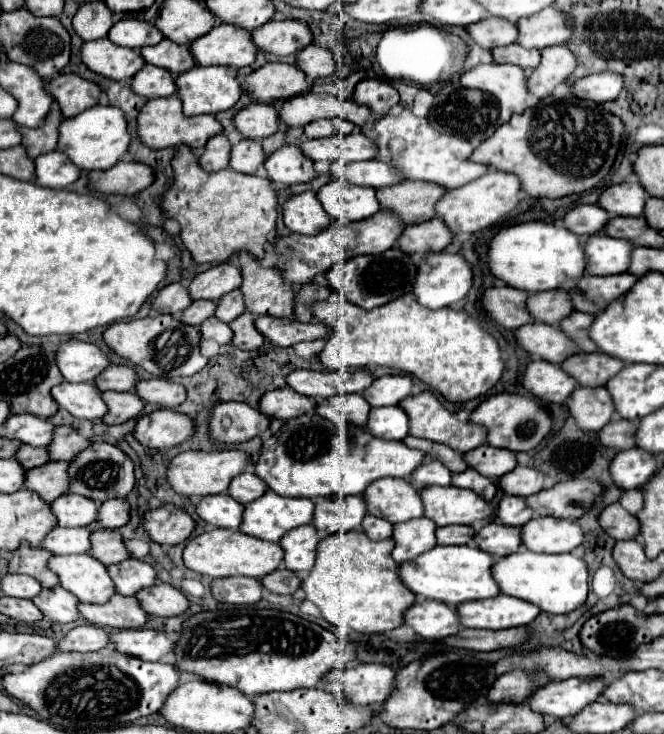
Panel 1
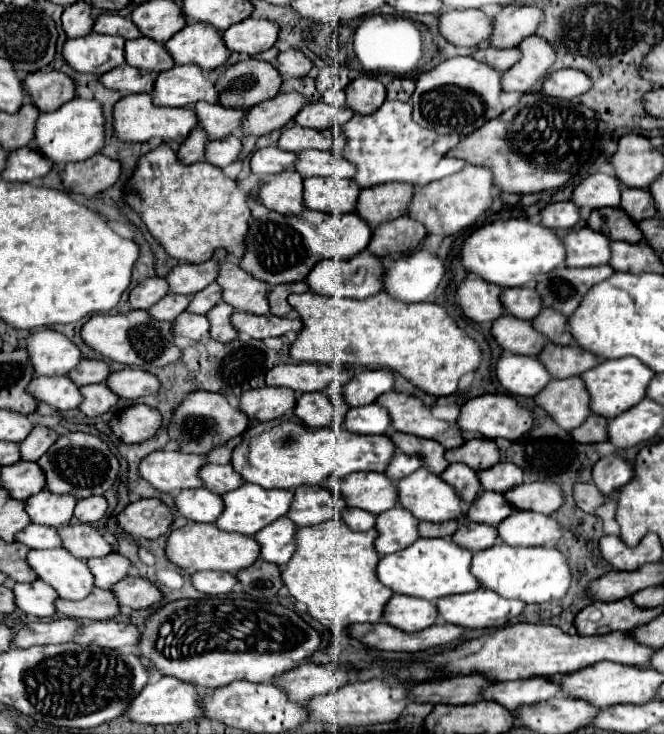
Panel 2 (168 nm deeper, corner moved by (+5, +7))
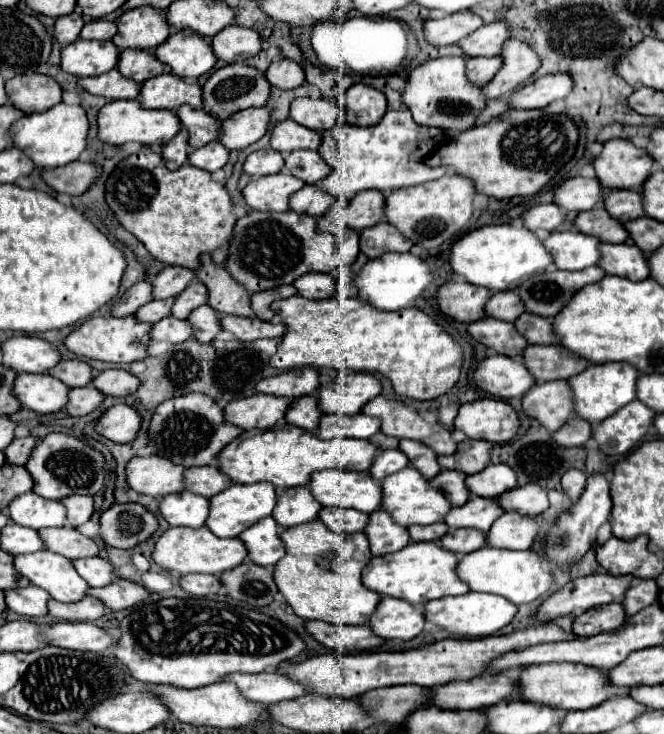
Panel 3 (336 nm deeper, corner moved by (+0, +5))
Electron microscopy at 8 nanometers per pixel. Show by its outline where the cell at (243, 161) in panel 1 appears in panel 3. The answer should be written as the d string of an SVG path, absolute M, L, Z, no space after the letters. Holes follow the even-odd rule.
M211 141L189 155L189 165L213 173L221 169L227 163L227 159L229 159L229 149L225 149L219 141Z

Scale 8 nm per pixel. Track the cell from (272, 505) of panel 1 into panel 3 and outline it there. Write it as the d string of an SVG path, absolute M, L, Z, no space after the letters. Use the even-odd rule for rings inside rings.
M267 481L251 483L251 485L229 485L227 489L223 489L223 493L217 493L215 497L209 499L209 517L205 525L217 537L237 537L237 533L251 527L259 519L269 517L275 503L277 503L275 487Z

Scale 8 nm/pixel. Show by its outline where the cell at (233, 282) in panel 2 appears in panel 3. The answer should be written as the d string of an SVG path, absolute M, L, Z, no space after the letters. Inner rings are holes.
M209 255L201 257L199 279L209 291L207 305L219 315L253 317L251 295L241 285L237 285L237 281L233 281L233 277L223 267L217 267Z

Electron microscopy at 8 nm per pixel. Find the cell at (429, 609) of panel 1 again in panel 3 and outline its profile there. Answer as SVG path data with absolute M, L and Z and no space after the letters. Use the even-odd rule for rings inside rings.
M381 597L375 613L369 617L369 627L385 641L409 641L423 631L423 609L393 597Z

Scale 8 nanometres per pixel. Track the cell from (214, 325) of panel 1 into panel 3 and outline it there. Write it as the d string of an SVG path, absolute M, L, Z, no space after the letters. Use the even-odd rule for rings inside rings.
M163 317L163 321L157 321L151 325L151 339L157 341L169 341L169 343L181 343L193 337L193 329L187 321L171 317Z

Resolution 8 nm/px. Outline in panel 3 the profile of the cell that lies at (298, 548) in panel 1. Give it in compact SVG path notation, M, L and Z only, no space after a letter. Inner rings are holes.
M273 517L257 521L255 525L251 525L251 529L239 533L239 539L245 543L249 559L257 565L273 567L285 555L283 543L279 539L279 525Z

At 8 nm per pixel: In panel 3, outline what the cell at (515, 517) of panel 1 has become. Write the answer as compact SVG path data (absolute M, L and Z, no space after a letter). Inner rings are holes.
M471 497L465 505L453 507L451 513L447 513L445 523L449 527L471 527L479 529L483 533L489 531L493 521L503 513L499 503L495 499L485 499L485 497Z

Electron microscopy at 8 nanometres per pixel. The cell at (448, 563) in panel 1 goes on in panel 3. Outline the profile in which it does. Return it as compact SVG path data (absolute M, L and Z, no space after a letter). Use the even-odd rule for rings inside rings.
M409 543L401 551L389 553L385 557L373 557L363 569L363 585L379 593L381 597L397 597L413 605L427 603L431 599L441 599L447 595L467 593L467 585L455 575L455 565L459 557L451 551L439 547L439 543Z

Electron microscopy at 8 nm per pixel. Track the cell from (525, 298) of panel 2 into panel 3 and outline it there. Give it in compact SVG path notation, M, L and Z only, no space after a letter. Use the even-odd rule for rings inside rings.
M501 291L489 297L485 303L485 317L495 317L501 321L515 321L525 311L519 295L515 291Z

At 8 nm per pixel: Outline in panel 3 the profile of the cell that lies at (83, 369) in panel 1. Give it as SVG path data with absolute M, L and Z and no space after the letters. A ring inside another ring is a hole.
M9 337L1 343L3 367L15 369L15 373L47 373L59 363L59 351L39 337Z

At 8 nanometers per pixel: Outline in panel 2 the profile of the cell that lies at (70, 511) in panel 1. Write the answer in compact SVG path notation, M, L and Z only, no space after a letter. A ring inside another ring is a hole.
M40 491L38 495L32 495L26 499L26 511L32 519L32 523L40 525L68 525L74 517L74 507L78 499L72 495L54 495L50 491Z

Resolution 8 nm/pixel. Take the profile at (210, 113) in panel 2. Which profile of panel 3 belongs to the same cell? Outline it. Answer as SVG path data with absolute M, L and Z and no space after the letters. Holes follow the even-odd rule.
M183 105L177 109L177 117L179 123L189 131L191 147L203 147L209 141L215 141L221 133L221 121L217 121L209 113L203 113L203 109L191 109L189 105Z

